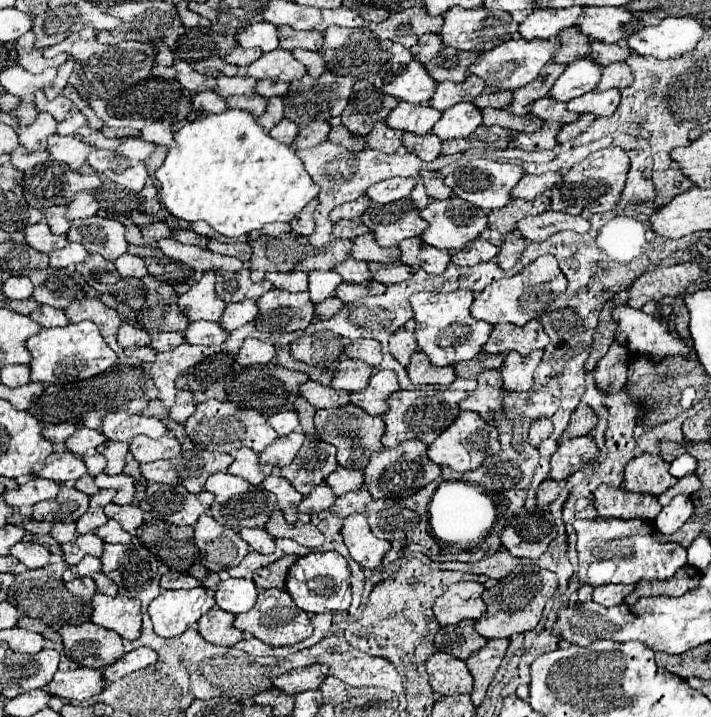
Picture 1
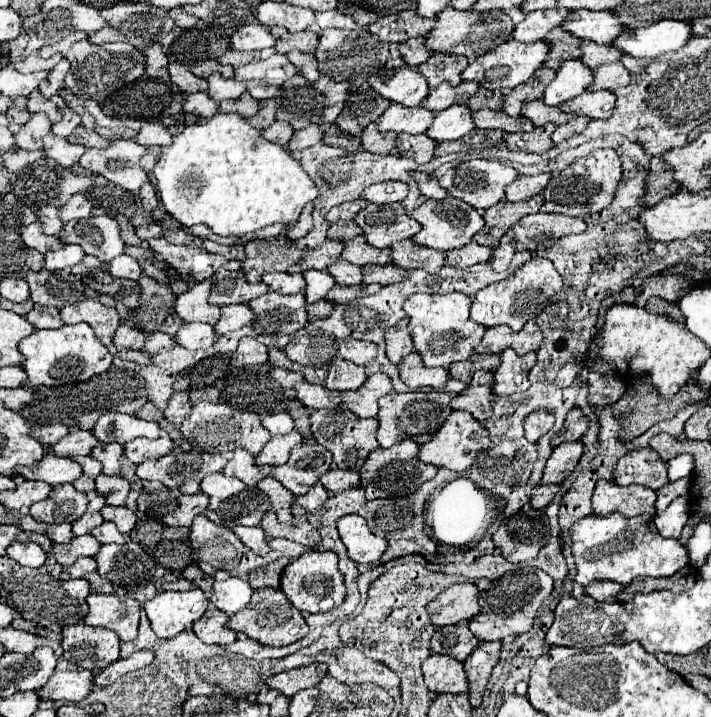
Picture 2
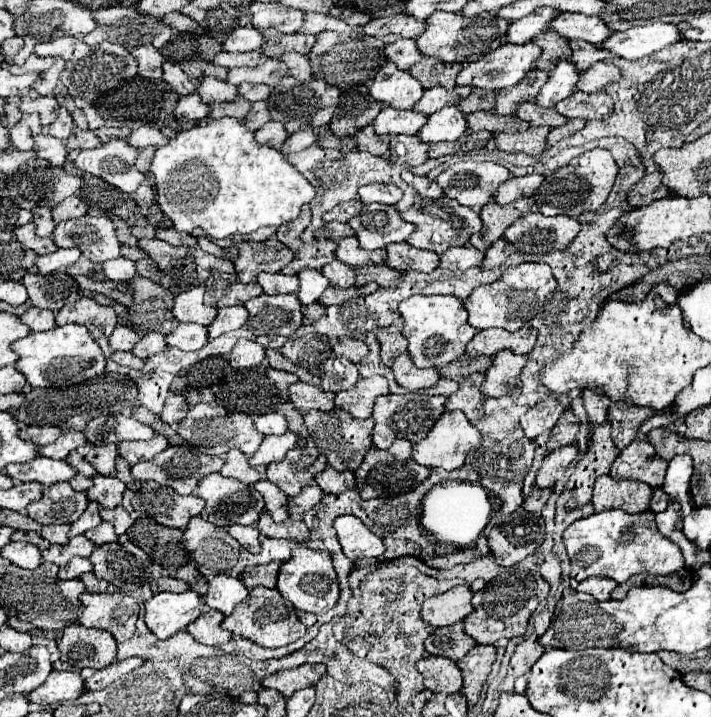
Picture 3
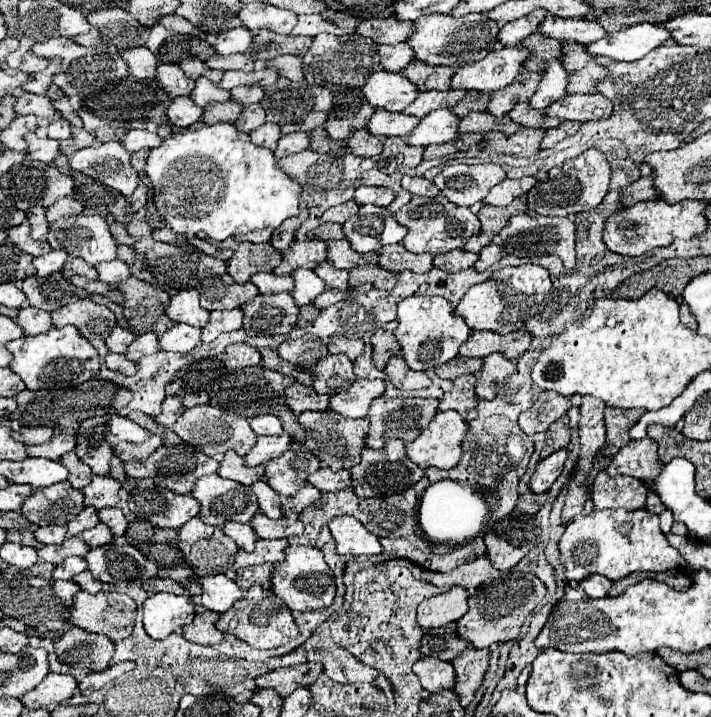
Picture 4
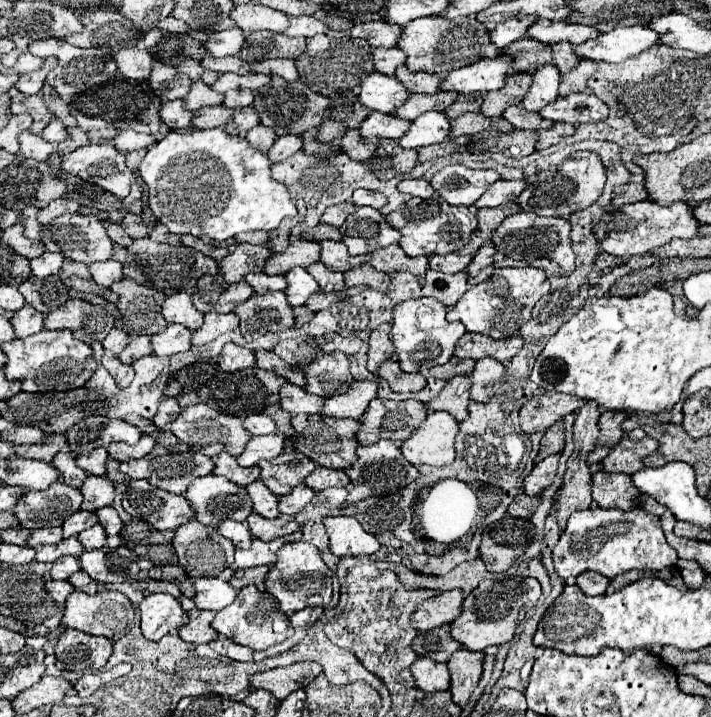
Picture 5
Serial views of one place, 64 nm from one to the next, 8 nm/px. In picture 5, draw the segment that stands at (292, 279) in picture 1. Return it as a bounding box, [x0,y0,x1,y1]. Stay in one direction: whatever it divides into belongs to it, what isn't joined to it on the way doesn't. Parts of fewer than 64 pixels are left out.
[244,272,286,294]

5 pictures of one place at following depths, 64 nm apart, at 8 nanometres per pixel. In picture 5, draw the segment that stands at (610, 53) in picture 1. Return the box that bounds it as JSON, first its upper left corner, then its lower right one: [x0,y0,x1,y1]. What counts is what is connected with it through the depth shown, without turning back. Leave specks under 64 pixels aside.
[552,42,582,74]

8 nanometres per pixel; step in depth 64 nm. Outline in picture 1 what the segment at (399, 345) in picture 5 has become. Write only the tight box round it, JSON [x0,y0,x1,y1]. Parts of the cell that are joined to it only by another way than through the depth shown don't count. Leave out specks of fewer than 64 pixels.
[410,290,494,366]

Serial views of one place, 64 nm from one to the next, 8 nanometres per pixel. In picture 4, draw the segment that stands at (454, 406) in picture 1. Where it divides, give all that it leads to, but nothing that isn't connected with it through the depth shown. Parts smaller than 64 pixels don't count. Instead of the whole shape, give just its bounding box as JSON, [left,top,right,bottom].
[366,396,438,448]

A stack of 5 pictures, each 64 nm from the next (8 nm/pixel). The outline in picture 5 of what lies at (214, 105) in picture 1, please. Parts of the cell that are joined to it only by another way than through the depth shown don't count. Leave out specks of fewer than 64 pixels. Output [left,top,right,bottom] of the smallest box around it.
[160,98,194,130]

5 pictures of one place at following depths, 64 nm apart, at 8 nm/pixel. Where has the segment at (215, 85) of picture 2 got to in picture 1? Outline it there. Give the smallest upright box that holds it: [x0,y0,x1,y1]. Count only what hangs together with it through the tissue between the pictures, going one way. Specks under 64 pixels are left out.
[216,76,258,98]

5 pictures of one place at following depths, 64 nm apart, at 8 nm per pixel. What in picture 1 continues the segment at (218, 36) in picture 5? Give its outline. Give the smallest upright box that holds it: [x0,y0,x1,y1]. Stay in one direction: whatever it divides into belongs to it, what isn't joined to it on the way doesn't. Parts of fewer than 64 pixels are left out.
[238,22,280,52]

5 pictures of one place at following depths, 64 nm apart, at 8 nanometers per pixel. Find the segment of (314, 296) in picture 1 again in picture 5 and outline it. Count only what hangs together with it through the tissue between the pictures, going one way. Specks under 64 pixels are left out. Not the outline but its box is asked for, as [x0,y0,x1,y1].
[286,268,320,306]

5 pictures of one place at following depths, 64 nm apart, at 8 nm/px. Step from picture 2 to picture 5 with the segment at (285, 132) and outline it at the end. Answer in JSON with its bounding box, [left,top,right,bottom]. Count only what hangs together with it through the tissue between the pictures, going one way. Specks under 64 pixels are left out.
[246,124,276,152]

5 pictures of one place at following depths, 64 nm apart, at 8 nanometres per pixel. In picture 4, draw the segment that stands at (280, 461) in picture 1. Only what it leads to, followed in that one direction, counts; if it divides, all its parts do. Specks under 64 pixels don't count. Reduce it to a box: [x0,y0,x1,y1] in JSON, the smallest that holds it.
[244,434,292,466]

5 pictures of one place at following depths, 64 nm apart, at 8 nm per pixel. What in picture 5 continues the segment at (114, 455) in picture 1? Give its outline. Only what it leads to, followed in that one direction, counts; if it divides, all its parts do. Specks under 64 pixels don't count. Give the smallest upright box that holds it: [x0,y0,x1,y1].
[76,448,108,476]

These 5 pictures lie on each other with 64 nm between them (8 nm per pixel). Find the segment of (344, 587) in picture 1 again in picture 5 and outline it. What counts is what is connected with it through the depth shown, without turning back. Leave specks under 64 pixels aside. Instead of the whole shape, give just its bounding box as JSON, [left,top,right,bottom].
[266,542,332,614]

